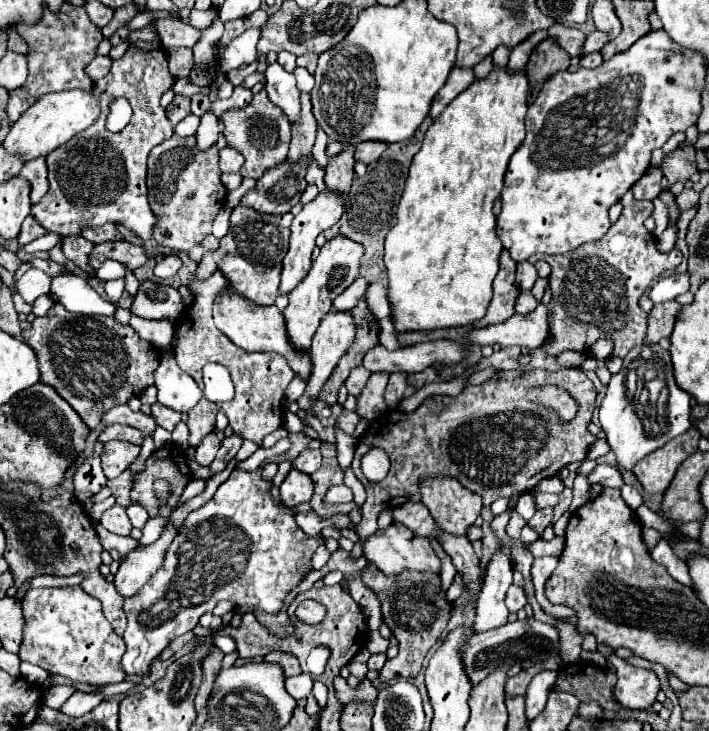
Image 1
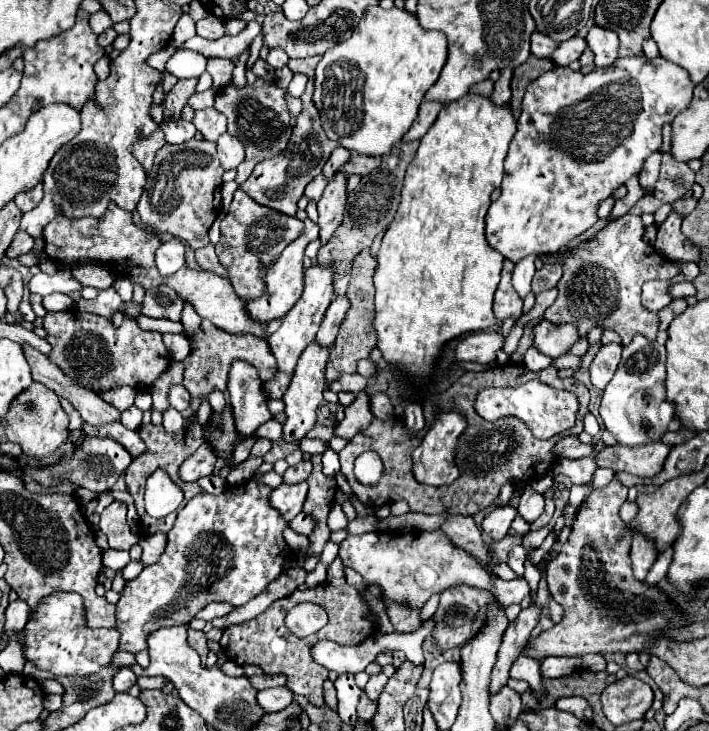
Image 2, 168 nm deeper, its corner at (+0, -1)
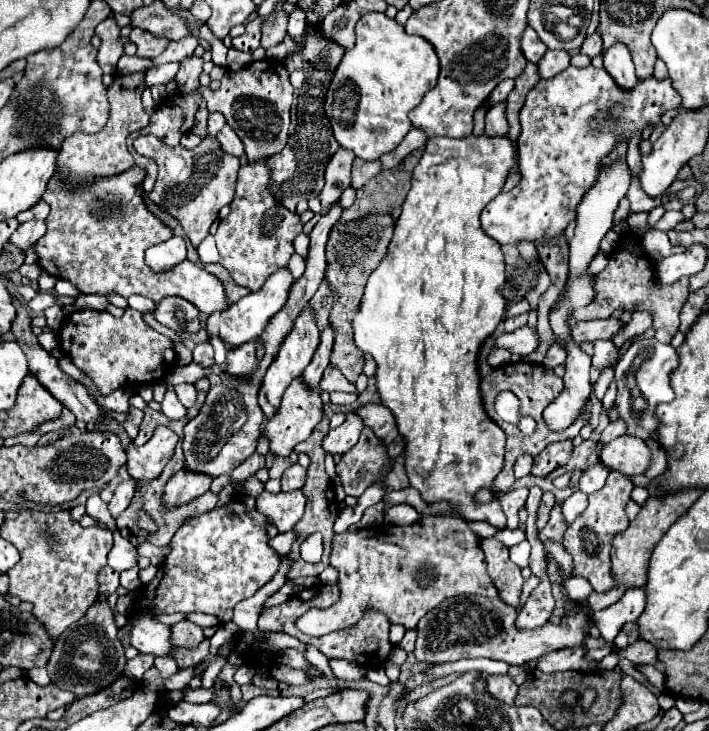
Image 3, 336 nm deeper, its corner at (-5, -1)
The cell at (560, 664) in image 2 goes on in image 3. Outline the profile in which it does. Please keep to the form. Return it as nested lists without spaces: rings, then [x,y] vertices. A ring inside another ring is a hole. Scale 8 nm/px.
[[[638,587],[638,589],[628,589],[618,603],[614,603],[614,605],[602,609],[602,611],[594,612],[592,620],[606,645],[601,649],[596,649],[596,651],[588,651],[588,655],[592,659],[600,661],[610,654],[612,643],[614,643],[616,635],[620,633],[622,625],[636,621],[644,605],[646,605],[644,603],[644,591],[642,591],[642,587]]]

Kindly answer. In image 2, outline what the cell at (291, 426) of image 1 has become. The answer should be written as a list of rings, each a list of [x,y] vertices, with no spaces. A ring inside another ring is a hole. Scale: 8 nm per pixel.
[[[331,447],[325,449],[323,453],[323,469],[329,473],[329,475],[335,475],[339,471],[339,453],[333,451]]]

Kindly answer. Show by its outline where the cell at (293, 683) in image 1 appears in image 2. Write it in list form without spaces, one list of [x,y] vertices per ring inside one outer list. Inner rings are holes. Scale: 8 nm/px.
[[[287,685],[265,689],[265,691],[259,691],[257,701],[261,703],[261,707],[265,707],[267,713],[275,713],[285,709],[293,701],[293,691]]]

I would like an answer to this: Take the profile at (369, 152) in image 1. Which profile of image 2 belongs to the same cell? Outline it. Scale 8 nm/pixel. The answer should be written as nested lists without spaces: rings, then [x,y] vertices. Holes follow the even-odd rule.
[[[353,153],[351,159],[343,165],[341,171],[345,173],[357,173],[357,175],[369,175],[373,169],[381,165],[381,157],[371,157],[371,155],[357,155]]]

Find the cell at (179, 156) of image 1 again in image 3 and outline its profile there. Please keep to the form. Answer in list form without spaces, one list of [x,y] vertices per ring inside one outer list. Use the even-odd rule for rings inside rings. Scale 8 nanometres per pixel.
[[[140,135],[134,139],[134,149],[140,155],[154,159],[158,165],[158,179],[150,193],[150,201],[176,217],[190,243],[198,247],[208,235],[210,225],[218,219],[218,211],[234,197],[234,183],[240,167],[238,157],[224,153],[216,137],[204,137],[198,147],[188,151],[180,145],[168,147],[156,135]]]

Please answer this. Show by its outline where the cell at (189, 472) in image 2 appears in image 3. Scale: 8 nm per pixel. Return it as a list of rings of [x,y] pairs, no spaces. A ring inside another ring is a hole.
[[[178,471],[164,487],[162,503],[166,507],[180,507],[190,503],[192,499],[204,495],[210,489],[212,479],[208,475],[186,475],[184,471]]]

